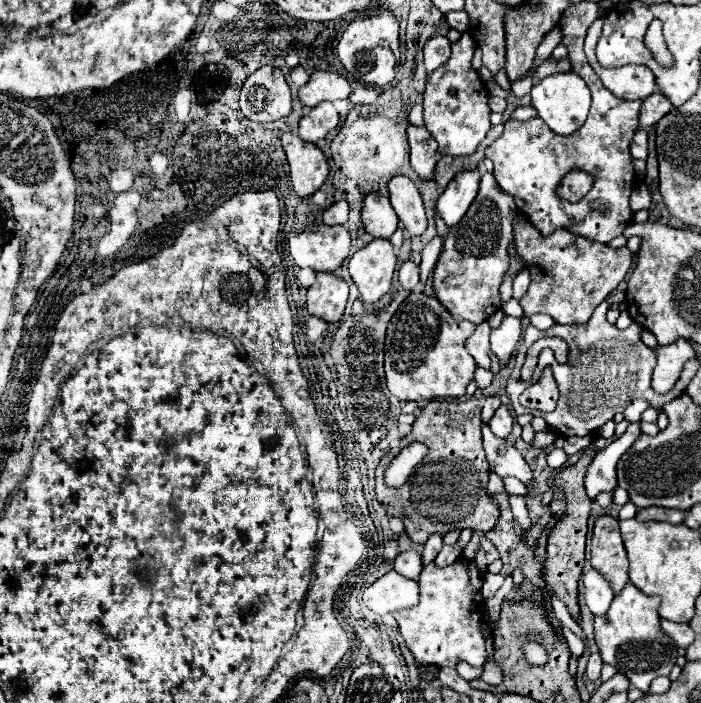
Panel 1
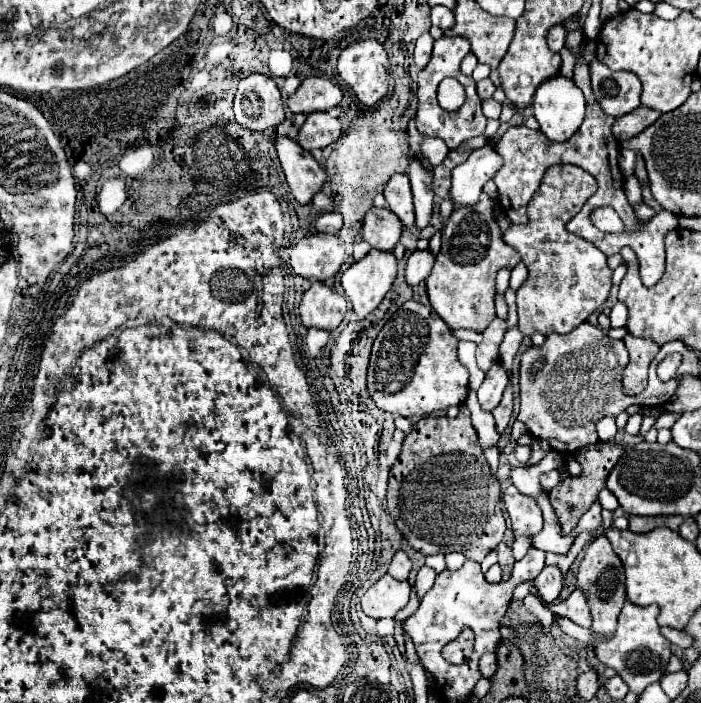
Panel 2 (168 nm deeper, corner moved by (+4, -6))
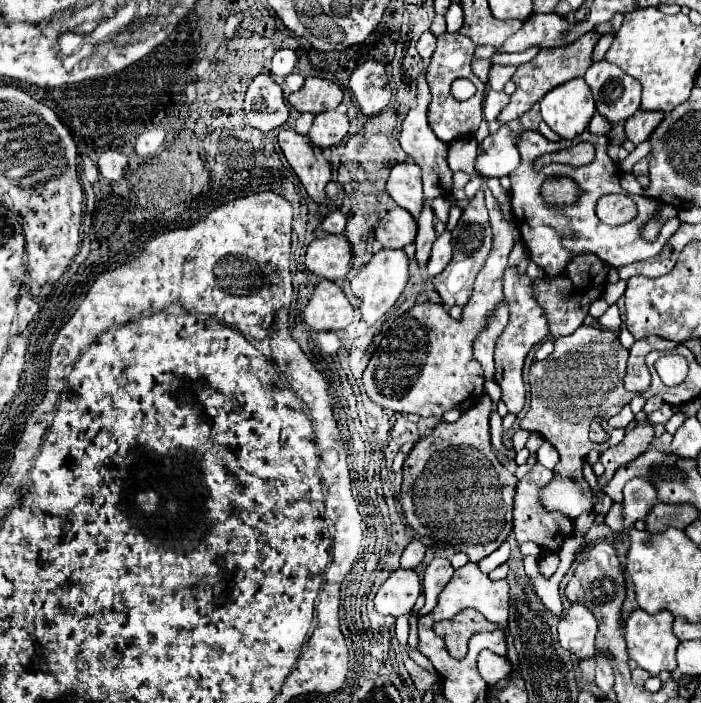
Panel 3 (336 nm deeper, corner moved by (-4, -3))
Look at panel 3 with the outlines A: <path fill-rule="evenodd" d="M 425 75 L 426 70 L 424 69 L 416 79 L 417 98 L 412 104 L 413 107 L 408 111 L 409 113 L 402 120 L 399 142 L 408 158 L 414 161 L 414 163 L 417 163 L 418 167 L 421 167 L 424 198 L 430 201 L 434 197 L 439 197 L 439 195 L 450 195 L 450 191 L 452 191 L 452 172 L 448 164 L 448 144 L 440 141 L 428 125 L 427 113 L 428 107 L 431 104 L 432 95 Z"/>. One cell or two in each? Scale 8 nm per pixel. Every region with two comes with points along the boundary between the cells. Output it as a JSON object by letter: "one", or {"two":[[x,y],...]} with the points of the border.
{"A":"one"}

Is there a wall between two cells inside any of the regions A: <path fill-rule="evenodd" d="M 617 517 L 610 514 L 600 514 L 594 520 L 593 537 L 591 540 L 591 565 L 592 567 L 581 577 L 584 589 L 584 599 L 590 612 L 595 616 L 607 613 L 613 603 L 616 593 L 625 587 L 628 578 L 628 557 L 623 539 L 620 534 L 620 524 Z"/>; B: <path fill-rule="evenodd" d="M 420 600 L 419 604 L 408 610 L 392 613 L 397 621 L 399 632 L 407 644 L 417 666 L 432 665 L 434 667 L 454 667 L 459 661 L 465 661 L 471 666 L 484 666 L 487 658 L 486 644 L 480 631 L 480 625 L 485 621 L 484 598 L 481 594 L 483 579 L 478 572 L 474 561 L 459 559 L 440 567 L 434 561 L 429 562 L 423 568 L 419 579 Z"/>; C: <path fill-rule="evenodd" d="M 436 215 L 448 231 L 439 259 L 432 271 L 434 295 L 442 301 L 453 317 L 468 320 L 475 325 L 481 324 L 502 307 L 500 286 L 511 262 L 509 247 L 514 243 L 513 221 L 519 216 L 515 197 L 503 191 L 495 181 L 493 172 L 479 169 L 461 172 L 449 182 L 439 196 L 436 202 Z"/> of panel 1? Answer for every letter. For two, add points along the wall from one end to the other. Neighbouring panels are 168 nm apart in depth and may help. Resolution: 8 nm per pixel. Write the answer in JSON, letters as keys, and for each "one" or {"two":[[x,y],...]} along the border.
{"A":{"two":[[591,567],[595,567],[609,581],[615,593]]},"B":"one","C":{"two":[[481,170],[475,196],[460,220],[448,229]]}}

